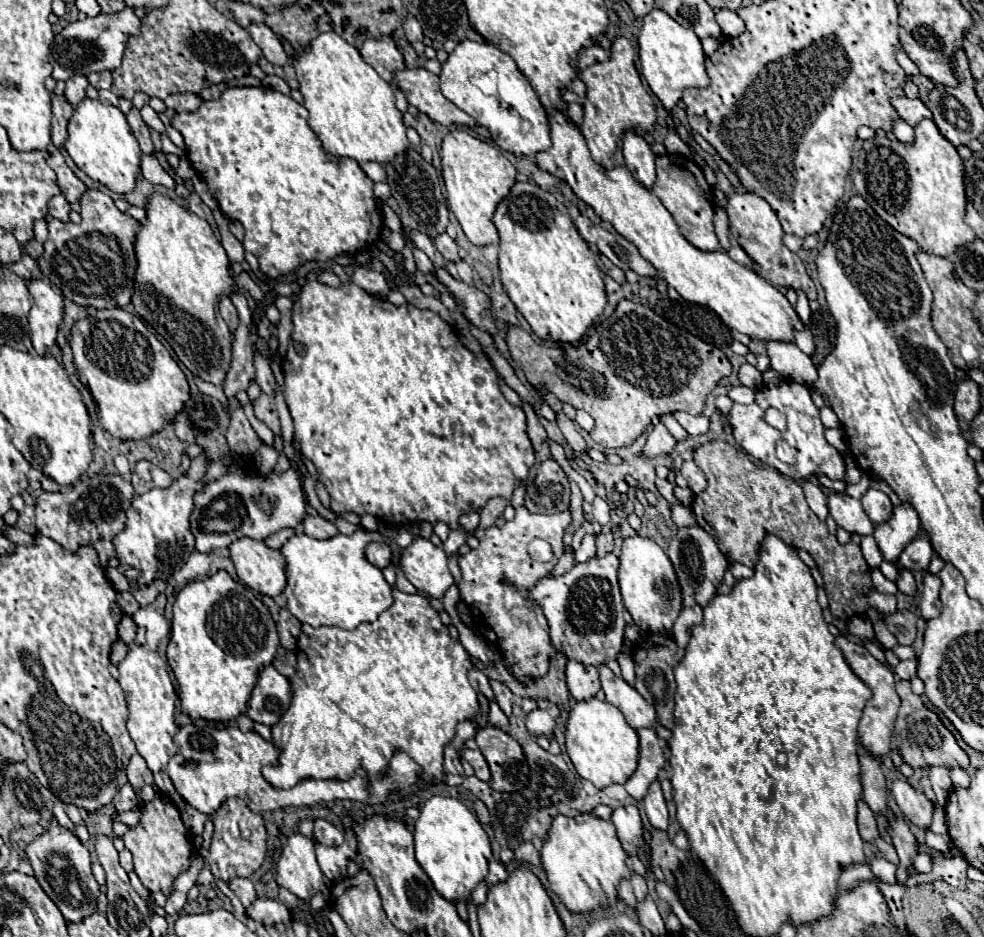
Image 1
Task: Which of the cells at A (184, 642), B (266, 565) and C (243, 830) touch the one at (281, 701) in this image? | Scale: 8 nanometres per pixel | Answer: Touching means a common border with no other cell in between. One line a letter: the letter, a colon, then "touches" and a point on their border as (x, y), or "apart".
A: touches (254, 686)
B: apart
C: apart

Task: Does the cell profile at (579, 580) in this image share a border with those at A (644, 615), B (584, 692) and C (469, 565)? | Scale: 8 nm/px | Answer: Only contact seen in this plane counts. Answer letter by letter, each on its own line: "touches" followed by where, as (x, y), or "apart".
A: touches (618, 584)
B: touches (583, 663)
C: touches (542, 610)

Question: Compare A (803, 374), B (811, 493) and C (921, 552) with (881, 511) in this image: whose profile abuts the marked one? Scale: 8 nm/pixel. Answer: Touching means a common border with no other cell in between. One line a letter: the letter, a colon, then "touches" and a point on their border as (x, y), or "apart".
A: apart
B: apart
C: apart

